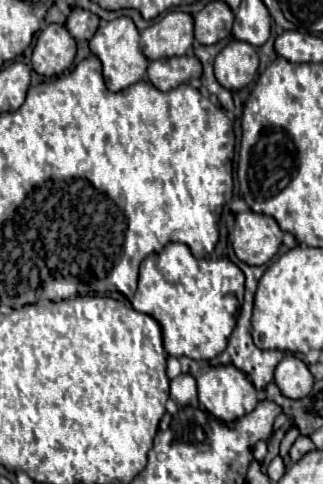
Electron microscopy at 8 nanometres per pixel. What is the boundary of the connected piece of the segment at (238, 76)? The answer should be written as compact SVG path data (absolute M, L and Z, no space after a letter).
M231 41L215 59L215 77L225 89L235 91L253 81L257 67L255 47L245 41Z

